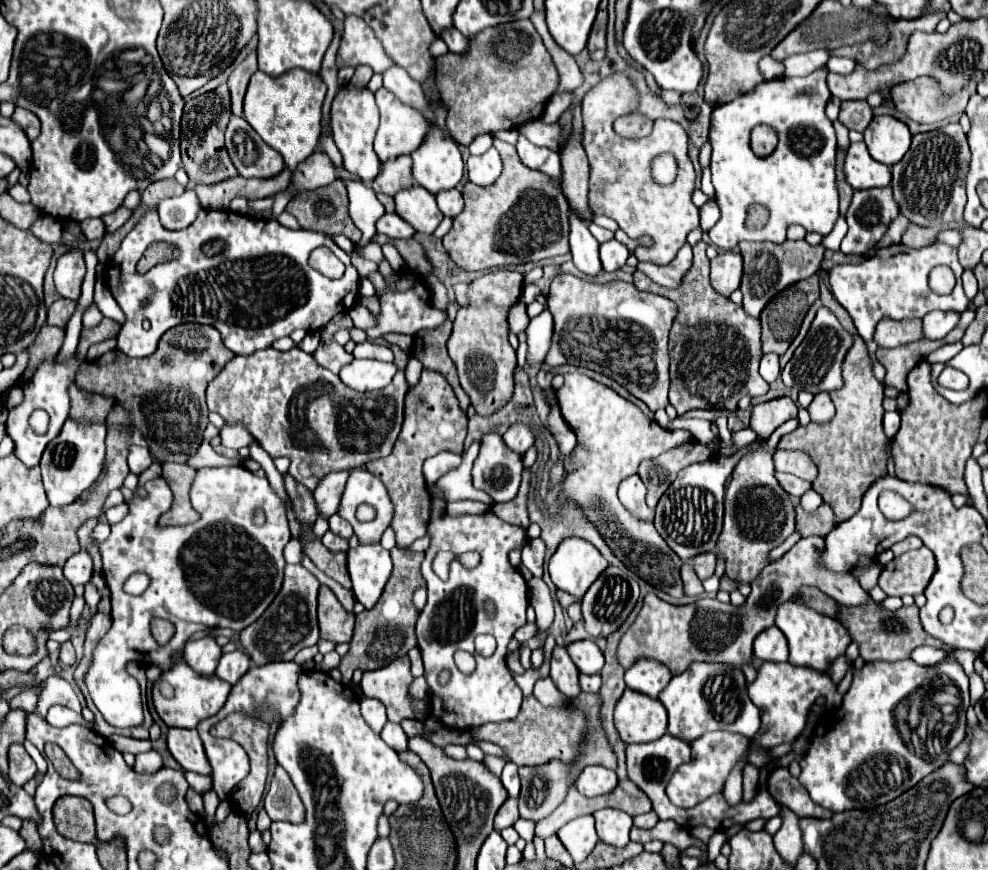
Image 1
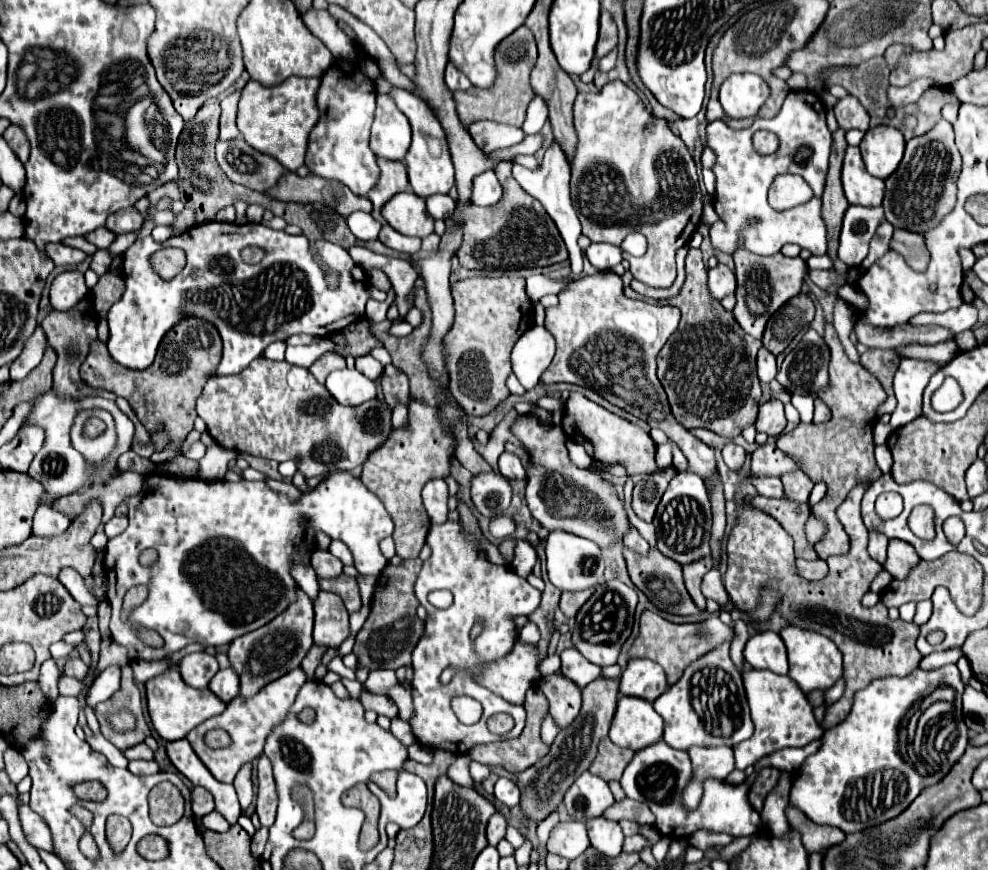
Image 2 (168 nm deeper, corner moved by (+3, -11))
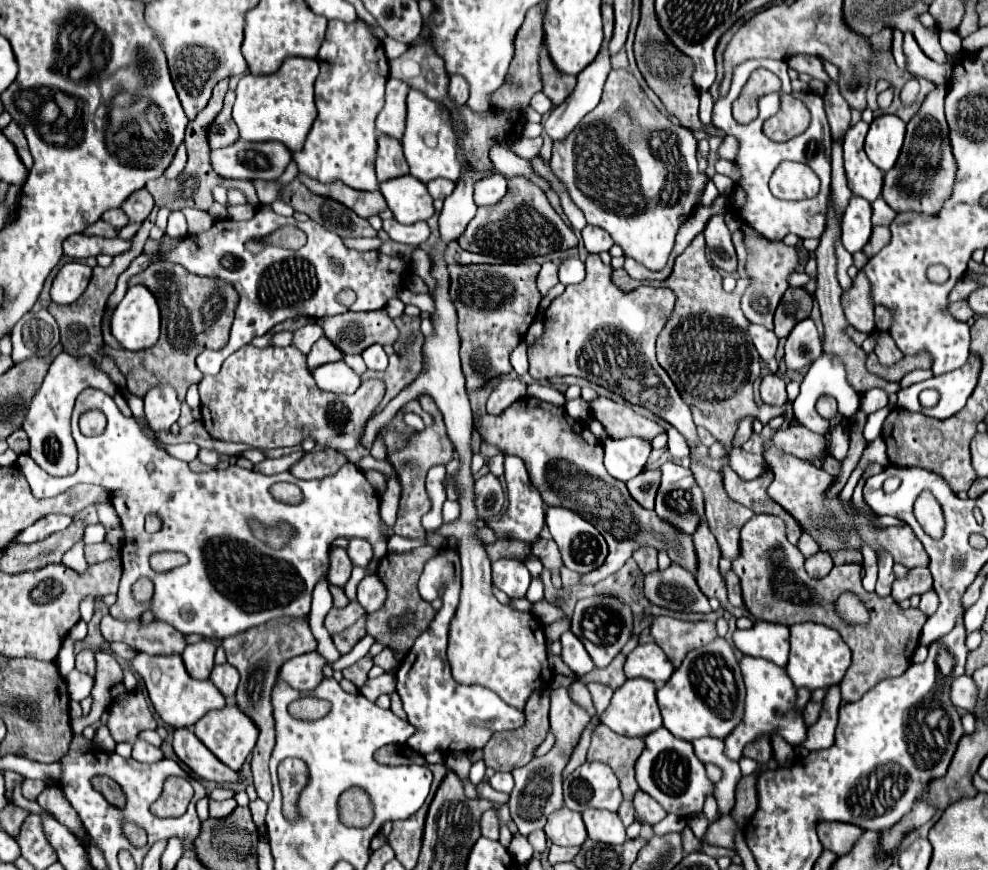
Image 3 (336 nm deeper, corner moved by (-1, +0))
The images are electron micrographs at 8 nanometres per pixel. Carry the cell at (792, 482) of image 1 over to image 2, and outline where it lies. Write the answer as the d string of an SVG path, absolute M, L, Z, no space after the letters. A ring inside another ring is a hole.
M751 476L751 484L761 496L769 498L781 498L783 496L783 484L779 478L769 478L769 476Z

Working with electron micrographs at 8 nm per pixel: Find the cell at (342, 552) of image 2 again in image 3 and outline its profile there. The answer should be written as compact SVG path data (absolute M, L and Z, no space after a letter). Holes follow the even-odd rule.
M349 539L347 555L353 561L353 565L365 567L365 565L369 565L369 561L373 557L373 551L371 551L371 545L365 539Z

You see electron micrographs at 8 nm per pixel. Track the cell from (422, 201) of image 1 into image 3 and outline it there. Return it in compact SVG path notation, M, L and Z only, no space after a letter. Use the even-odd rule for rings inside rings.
M413 175L389 179L379 185L379 191L399 223L411 225L417 221L427 221L435 213L427 187Z

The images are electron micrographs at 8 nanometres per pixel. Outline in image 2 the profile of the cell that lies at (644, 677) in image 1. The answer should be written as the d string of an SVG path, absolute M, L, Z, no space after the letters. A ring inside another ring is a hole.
M647 658L629 660L625 672L621 674L621 694L653 702L665 690L667 690L665 672L657 662Z

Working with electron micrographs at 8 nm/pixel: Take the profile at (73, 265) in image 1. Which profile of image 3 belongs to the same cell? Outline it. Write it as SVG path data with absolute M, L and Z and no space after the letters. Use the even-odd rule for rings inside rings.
M75 261L63 265L57 277L53 279L51 299L61 305L69 305L77 301L77 297L85 291L89 279L91 279L91 267Z

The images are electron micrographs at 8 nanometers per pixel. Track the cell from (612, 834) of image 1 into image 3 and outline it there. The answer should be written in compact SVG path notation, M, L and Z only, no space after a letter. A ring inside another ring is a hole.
M587 809L583 813L583 821L589 833L589 839L599 843L611 843L621 845L627 841L625 825L621 823L617 813L603 811L603 809Z

